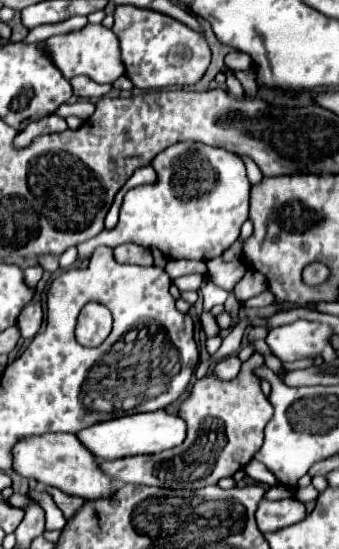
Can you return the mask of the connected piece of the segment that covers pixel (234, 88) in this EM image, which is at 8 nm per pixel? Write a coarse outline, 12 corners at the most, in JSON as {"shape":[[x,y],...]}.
{"shape":[[231,71],[225,75],[228,92],[236,98],[244,94],[242,84]]}

